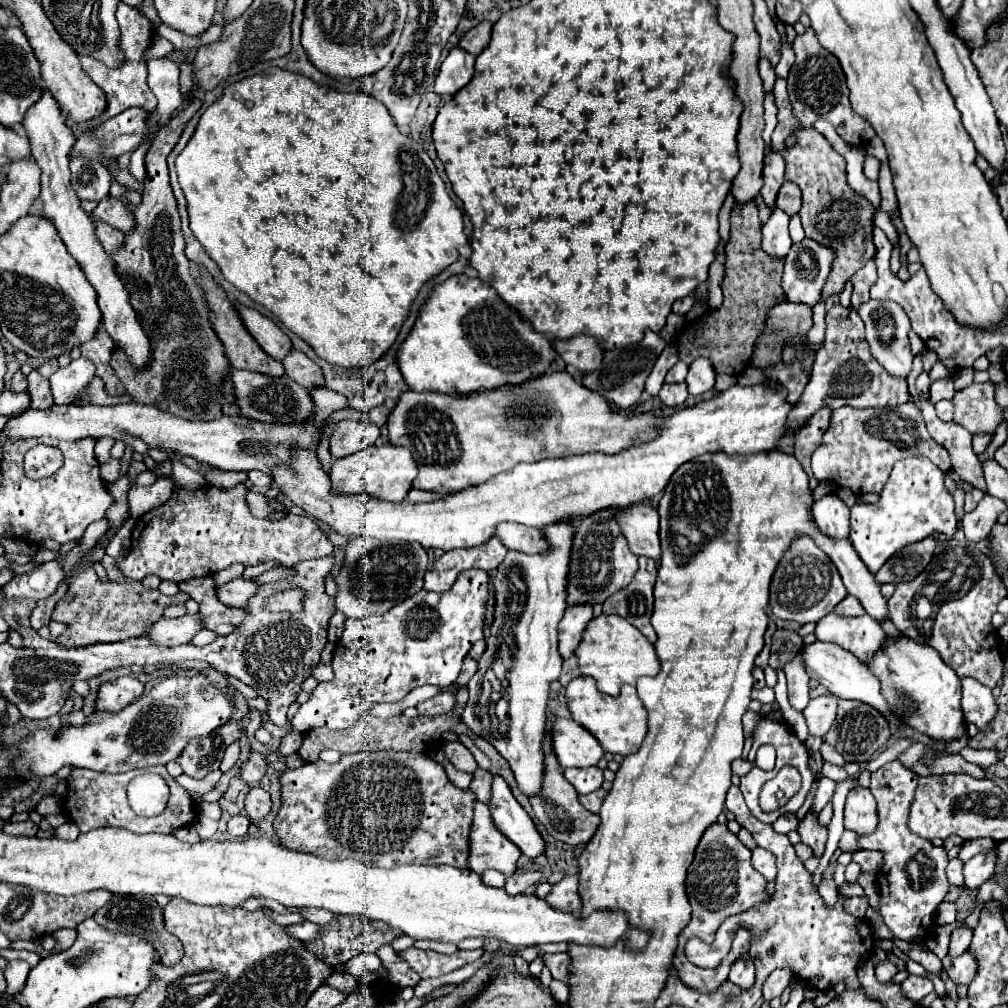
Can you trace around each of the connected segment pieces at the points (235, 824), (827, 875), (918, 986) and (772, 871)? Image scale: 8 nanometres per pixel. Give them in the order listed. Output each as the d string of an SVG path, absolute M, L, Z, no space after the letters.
M244 814L232 816L232 818L228 820L228 832L230 832L232 836L236 836L236 838L242 838L242 836L246 836L246 832L248 832L248 826L250 826L250 822L248 822L248 818L246 818Z
M828 866L824 870L824 874L822 874L822 882L820 882L818 894L822 896L826 908L832 908L838 902L838 890L834 886L834 868L832 866Z
M908 976L902 982L902 994L914 1002L920 1002L926 994L930 994L934 990L934 984L928 978L920 978L920 976Z
M762 848L752 850L752 864L766 880L776 878L776 860L768 850L762 850Z

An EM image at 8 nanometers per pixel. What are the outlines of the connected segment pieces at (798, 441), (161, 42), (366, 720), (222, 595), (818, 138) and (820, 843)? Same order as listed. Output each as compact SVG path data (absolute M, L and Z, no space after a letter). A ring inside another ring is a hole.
M822 410L818 412L818 416L814 416L802 430L796 432L794 436L794 456L798 458L798 462L804 466L804 470L808 472L810 478L810 490L814 490L818 486L818 480L814 478L812 470L810 470L810 456L812 452L818 448L818 444L822 442L822 436L828 428L830 422L830 414L832 410Z
M157 37L155 45L150 46L144 53L144 60L167 56L174 50L173 45L162 37Z
M468 658L464 660L462 664L462 672L456 680L456 684L460 686L458 694L456 694L456 700L458 700L458 706L454 712L450 714L442 714L442 716L424 716L424 718L408 718L404 714L400 716L394 716L394 718L376 718L376 716L364 716L360 718L352 728L348 730L340 730L340 732L330 732L326 728L316 728L316 730L310 730L304 734L304 742L298 750L298 754L306 760L306 762L316 762L318 760L318 754L324 750L324 748L332 748L332 750L338 750L340 754L354 754L354 752L362 752L362 750L408 750L408 752L426 752L426 748L432 744L434 746L442 746L442 732L444 730L450 730L452 726L456 726L460 722L460 712L464 710L466 706L466 700L468 700L468 690L466 690L466 684L468 680L474 676L478 668L478 662Z
M236 578L216 590L216 598L220 604L230 606L230 608L242 608L250 596L254 596L258 590L258 584L252 580L242 580Z
M778 78L776 80L776 86L774 86L774 102L776 102L776 106L778 106L778 126L776 126L776 130L774 130L774 134L772 134L772 150L774 152L778 152L778 154L782 154L782 158L784 158L784 162L786 162L786 180L790 180L790 182L796 182L798 186L800 186L800 190L802 190L802 208L800 208L800 220L802 220L802 228L804 228L804 232L806 232L806 238L810 238L810 240L814 240L814 242L818 242L820 246L830 246L832 250L834 250L834 262L832 262L832 270L830 270L830 276L828 276L828 280L826 280L826 286L824 286L824 290L822 290L822 300L820 302L824 302L824 310L825 310L825 301L829 296L834 296L834 294L842 294L842 290L844 290L844 286L846 286L846 282L850 280L850 276L858 270L858 268L862 268L872 256L874 256L874 252L876 252L876 248L874 248L874 242L872 242L872 232L874 232L874 206L862 196L862 194L858 194L858 192L854 192L850 186L848 186L848 182L846 182L846 160L830 146L830 142L820 134L820 132L816 132L814 128L804 128L802 126L802 122L792 114L792 104L790 104L790 100L788 100L788 92L786 92L786 80L782 80L782 78ZM788 136L796 136L796 142L792 144L792 146L788 146L786 144L786 140L788 140Z
M808 812L808 816L798 824L798 834L800 834L800 842L810 846L814 856L824 854L824 844L826 844L826 838L828 838L828 830L818 824L818 820L812 812Z

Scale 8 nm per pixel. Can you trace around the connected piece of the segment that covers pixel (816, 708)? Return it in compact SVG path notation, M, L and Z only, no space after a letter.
M826 694L810 700L808 708L804 710L810 736L824 736L830 730L830 726L836 720L836 706L838 706L838 696L834 694Z

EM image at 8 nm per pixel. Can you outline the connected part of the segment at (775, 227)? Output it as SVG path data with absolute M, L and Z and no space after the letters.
M774 210L770 220L762 228L762 250L772 258L782 258L788 254L792 240L788 234L790 218L782 210Z

